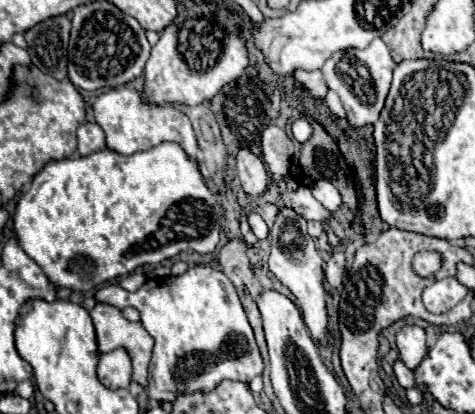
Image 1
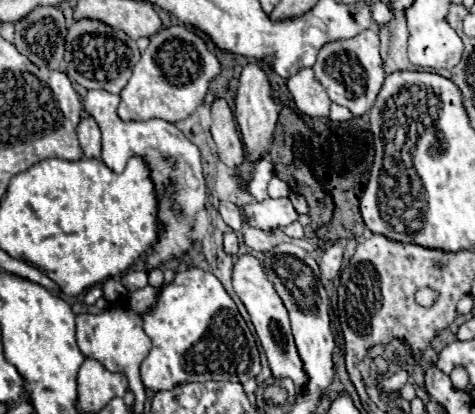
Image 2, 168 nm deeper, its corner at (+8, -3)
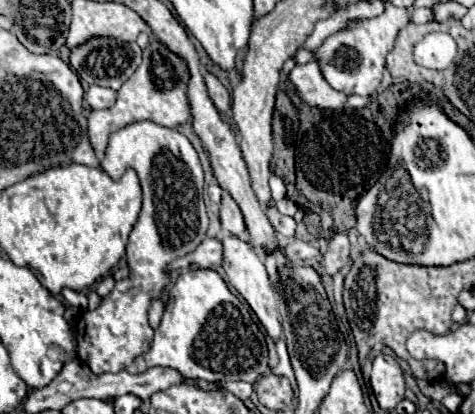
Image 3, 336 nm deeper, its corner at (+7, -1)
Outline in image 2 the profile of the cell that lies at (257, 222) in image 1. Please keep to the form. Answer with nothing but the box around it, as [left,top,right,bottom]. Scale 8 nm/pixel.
[220,200,242,232]

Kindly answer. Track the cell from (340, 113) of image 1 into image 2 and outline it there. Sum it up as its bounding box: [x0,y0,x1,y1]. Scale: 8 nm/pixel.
[328,104,352,122]

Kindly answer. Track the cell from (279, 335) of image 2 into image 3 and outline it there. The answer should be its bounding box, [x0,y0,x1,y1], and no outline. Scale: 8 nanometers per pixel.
[221,236,283,338]

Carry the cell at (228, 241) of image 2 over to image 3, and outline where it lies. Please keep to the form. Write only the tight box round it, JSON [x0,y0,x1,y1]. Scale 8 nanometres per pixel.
[167,238,221,271]

